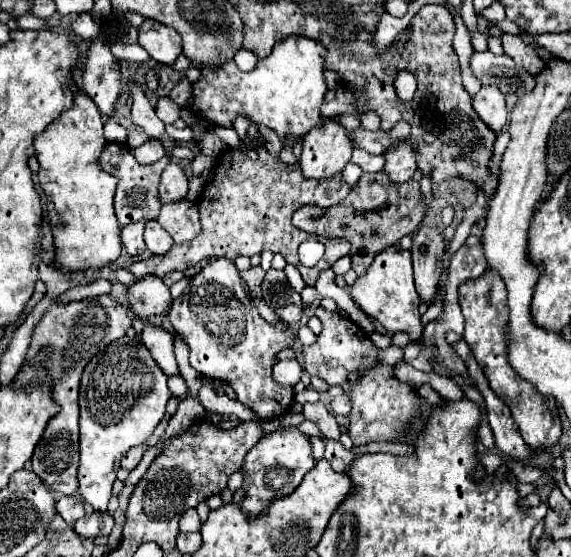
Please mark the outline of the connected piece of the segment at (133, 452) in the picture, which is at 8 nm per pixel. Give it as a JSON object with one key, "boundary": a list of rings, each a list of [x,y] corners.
{"boundary":[[[139,445],[139,447],[133,447],[133,449],[129,449],[125,455],[123,455],[123,459],[121,459],[121,465],[125,467],[125,469],[135,469],[137,467],[137,463],[141,461],[141,457],[143,457],[143,453],[147,451],[147,445]]]}

